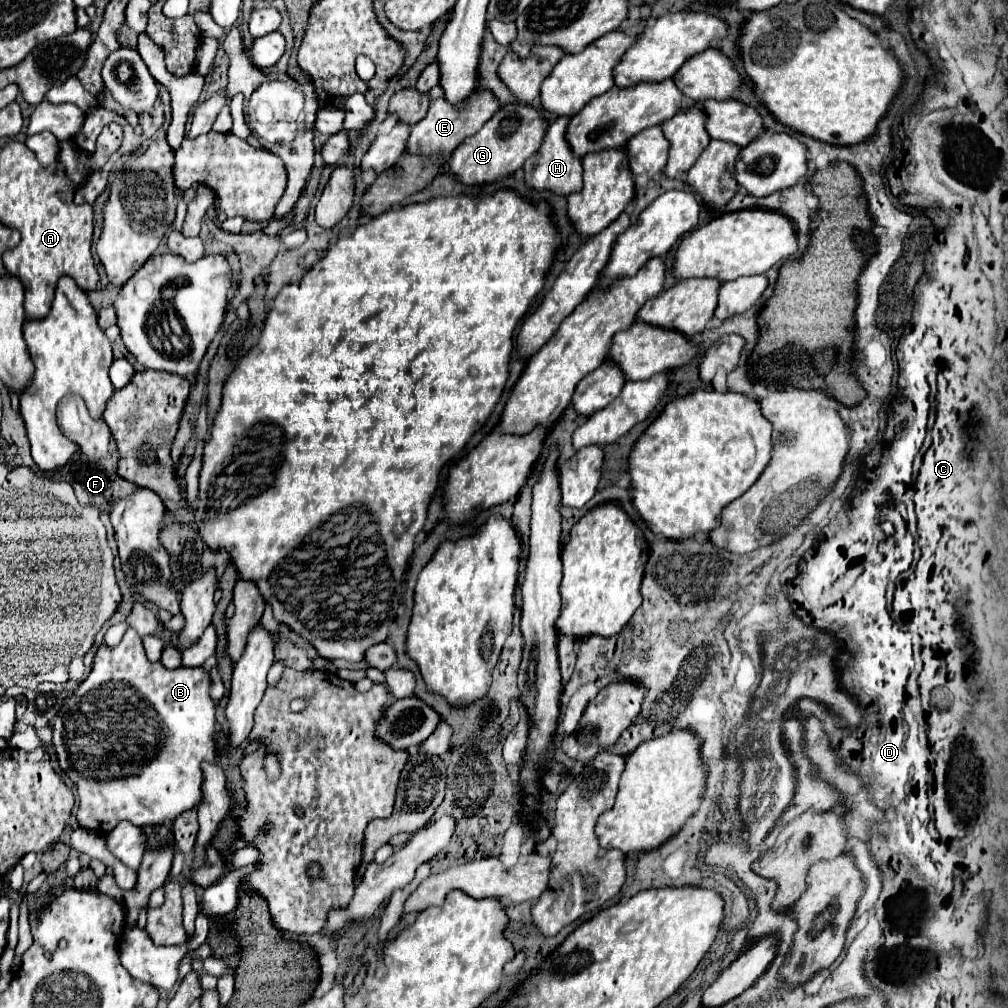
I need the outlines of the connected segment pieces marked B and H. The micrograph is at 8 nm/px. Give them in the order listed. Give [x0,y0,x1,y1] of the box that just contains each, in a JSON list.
[[53,629,219,835],[523,117,583,195]]

